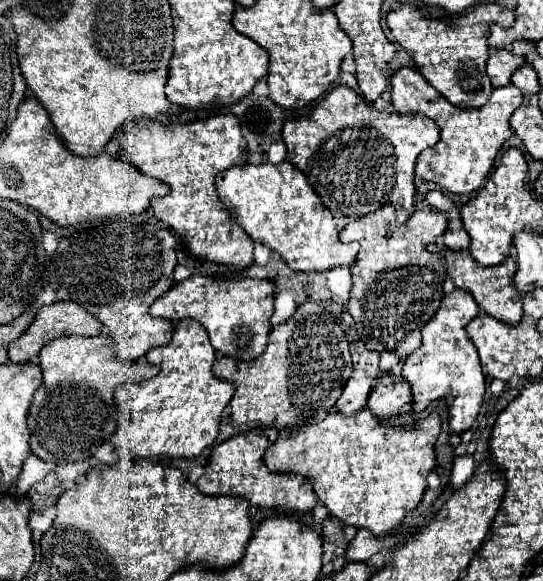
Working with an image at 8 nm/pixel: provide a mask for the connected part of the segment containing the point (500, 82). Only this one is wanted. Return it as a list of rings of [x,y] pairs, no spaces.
[[[493,48],[491,54],[489,54],[489,60],[487,60],[487,74],[491,78],[491,84],[495,88],[509,86],[511,74],[523,64],[525,64],[523,56],[517,56],[511,50],[505,50],[505,48],[501,48],[501,50]]]

